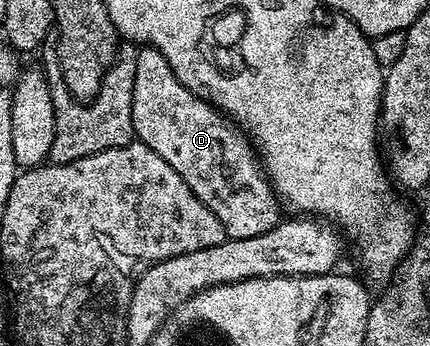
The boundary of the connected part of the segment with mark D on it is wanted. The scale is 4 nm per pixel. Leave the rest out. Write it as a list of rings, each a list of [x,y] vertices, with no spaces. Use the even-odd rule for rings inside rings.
[[[144,46],[137,51],[132,101],[134,102],[135,139],[139,141],[139,143],[150,146],[150,150],[154,150],[154,154],[158,154],[158,158],[166,158],[166,162],[170,162],[170,166],[174,166],[174,170],[178,170],[178,174],[182,174],[186,186],[190,186],[190,190],[194,190],[196,197],[214,213],[218,218],[218,222],[222,222],[224,235],[227,239],[237,240],[238,238],[255,238],[257,234],[266,234],[266,230],[274,230],[274,226],[280,224],[282,219],[280,198],[276,195],[276,189],[272,187],[272,181],[268,179],[247,135],[241,132],[240,129],[220,111],[220,109],[214,107],[213,104],[209,104],[208,101],[203,100],[198,94],[194,94],[190,91],[189,88],[179,80],[170,66],[170,62],[166,60],[164,55],[160,53],[157,48]]]

